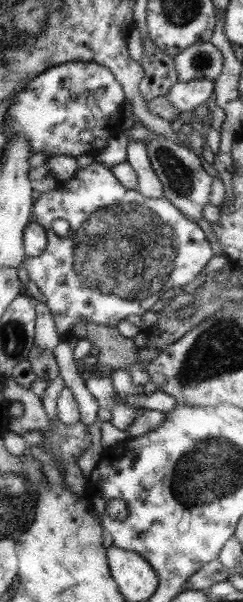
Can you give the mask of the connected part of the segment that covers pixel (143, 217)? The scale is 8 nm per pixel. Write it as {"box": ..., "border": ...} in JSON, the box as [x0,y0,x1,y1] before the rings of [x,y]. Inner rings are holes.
{"box":[20,161,214,338],"border":[[[94,161],[75,170],[69,180],[58,181],[53,190],[40,193],[32,202],[31,214],[31,222],[40,224],[45,231],[46,245],[41,254],[26,256],[20,266],[26,270],[37,290],[44,294],[45,305],[60,338],[73,338],[70,331],[77,320],[114,328],[127,316],[147,313],[153,297],[189,284],[214,256],[195,221],[183,216],[163,197],[147,198],[138,190],[121,186],[101,162]]]}

